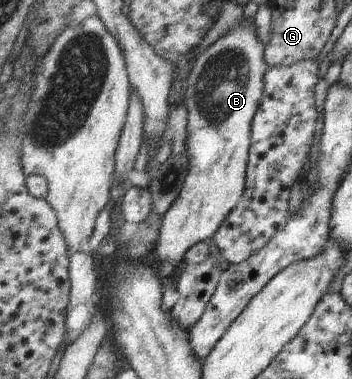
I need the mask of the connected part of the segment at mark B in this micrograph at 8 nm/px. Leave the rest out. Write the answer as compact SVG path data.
M241 19L235 26L197 57L184 81L182 103L189 114L186 155L191 161L183 191L162 219L155 247L160 262L168 261L174 266L185 262L185 254L194 245L212 238L218 232L230 213L237 209L246 192L249 154L253 145L253 122L265 97L265 76L270 67L265 59L265 45L253 21Z

